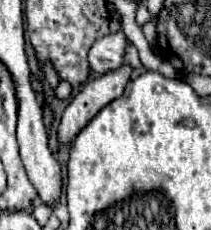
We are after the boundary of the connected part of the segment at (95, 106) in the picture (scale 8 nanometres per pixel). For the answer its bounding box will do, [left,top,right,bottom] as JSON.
[59,64,133,144]

